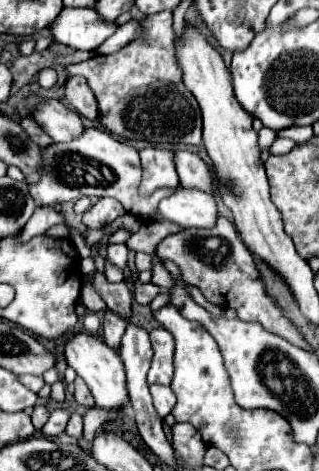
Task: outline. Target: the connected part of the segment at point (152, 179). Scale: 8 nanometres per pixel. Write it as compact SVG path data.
M142 149L142 195L150 195L150 191L156 191L160 187L176 187L178 185L178 173L174 163L174 151L166 149Z

